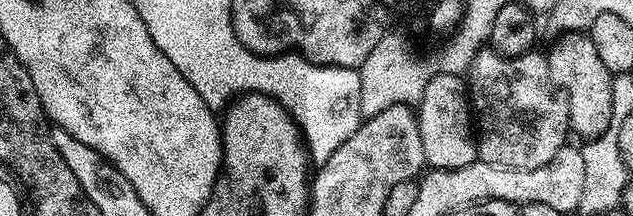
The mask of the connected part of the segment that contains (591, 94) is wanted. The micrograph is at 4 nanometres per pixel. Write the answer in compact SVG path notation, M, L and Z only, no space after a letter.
M569 32L558 37L557 42L547 50L551 80L563 95L563 101L569 110L569 129L581 140L600 137L607 132L611 124L612 98L611 86L614 75L609 73L607 64L599 60L599 52L595 52L595 44L581 32Z

